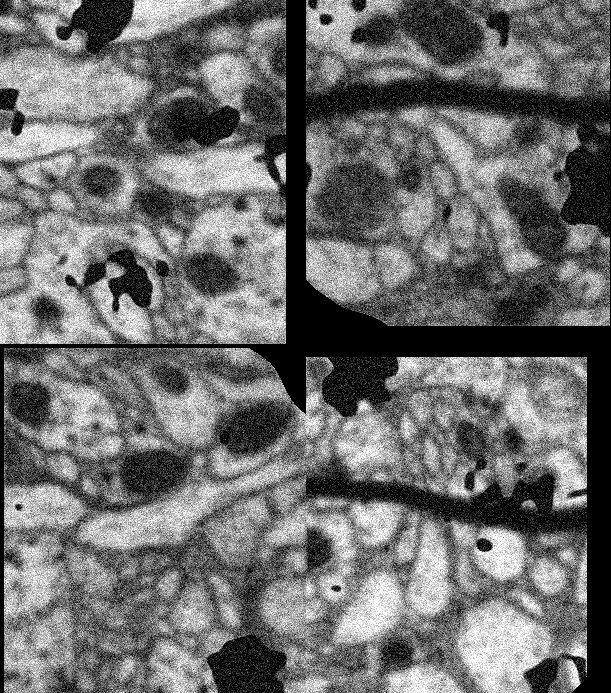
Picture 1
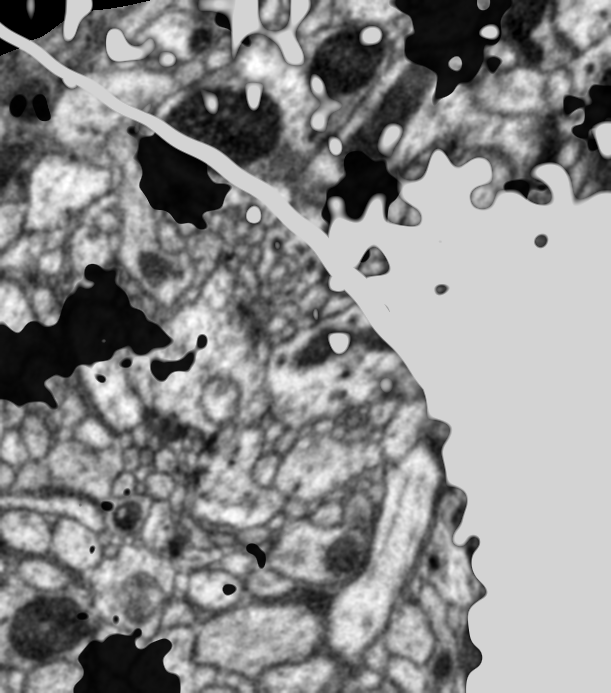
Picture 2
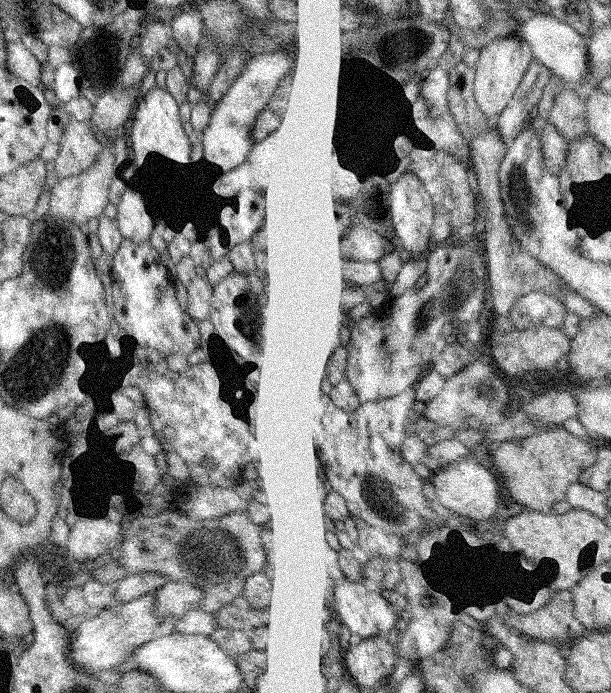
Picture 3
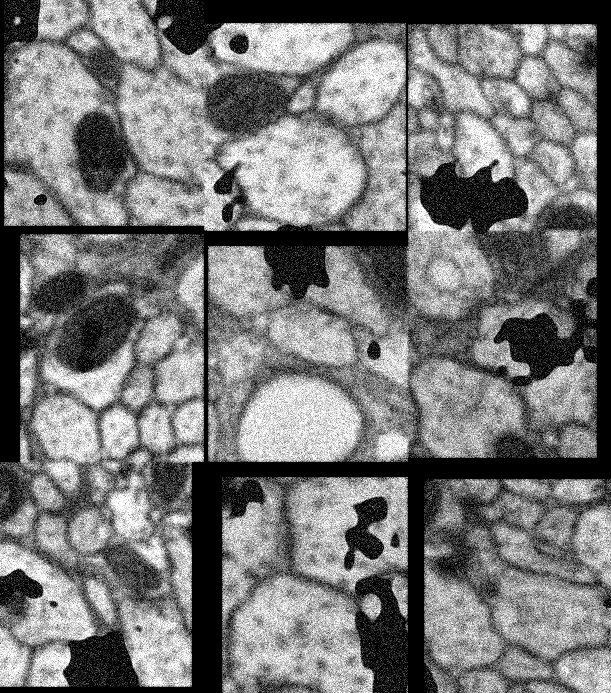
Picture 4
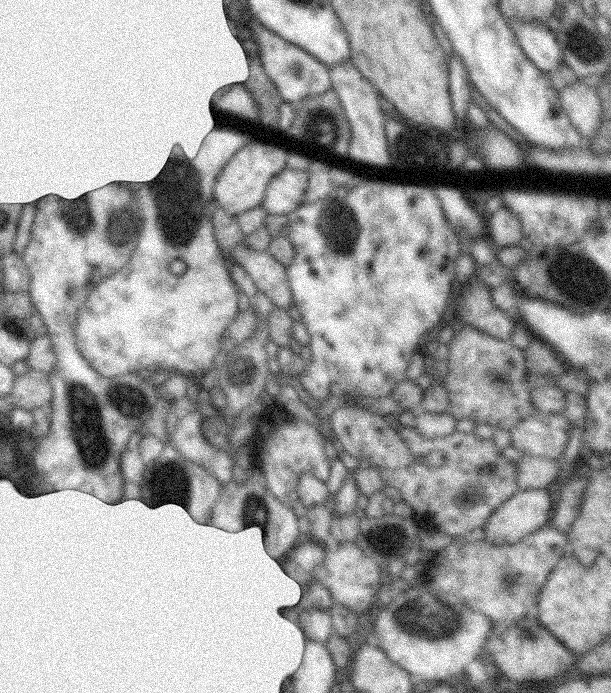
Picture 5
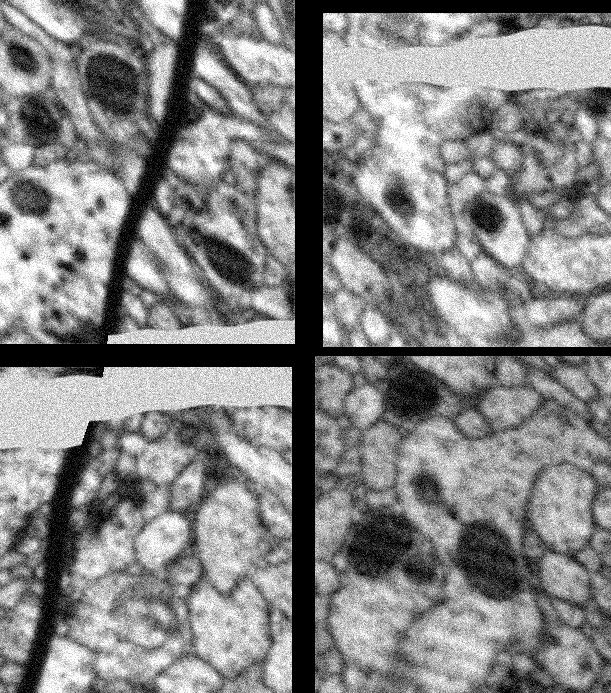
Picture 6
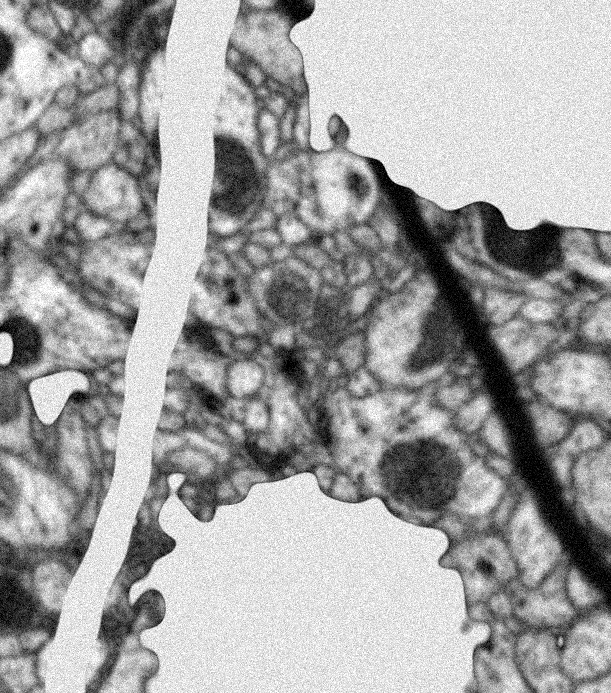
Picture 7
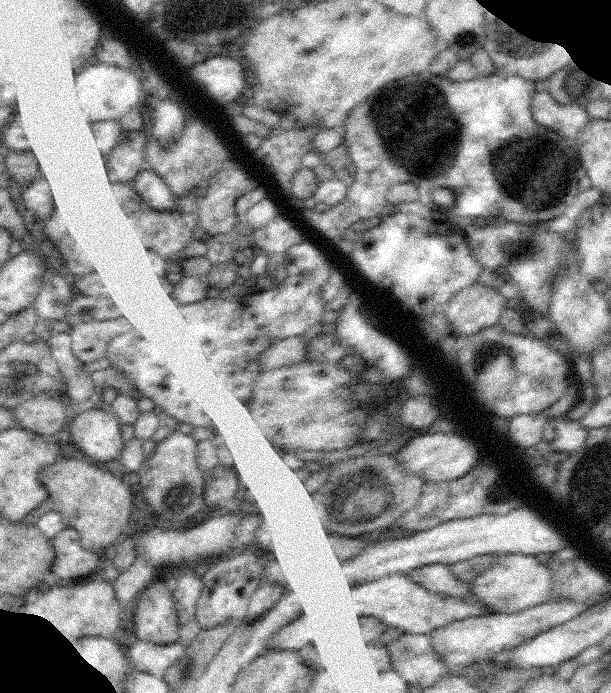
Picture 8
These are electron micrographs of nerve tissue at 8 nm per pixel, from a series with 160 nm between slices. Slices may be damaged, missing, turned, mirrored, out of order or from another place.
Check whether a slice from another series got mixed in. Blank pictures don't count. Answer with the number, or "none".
4

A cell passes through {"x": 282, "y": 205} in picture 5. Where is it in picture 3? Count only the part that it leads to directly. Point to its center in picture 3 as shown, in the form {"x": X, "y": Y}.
{"x": 224, "y": 141}

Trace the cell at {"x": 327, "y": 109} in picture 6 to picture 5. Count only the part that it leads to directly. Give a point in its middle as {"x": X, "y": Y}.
{"x": 32, "y": 390}

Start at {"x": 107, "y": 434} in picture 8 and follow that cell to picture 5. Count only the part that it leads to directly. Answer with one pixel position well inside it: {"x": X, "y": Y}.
{"x": 524, "y": 513}

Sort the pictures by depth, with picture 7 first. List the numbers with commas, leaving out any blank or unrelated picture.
7, 3, 8, 2, 6, 1, 5

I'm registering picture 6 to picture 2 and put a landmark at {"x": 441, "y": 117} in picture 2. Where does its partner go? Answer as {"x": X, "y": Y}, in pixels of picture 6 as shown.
{"x": 477, "y": 494}

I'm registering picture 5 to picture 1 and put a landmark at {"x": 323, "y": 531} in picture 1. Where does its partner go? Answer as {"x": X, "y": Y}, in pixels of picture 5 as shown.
{"x": 183, "y": 487}

